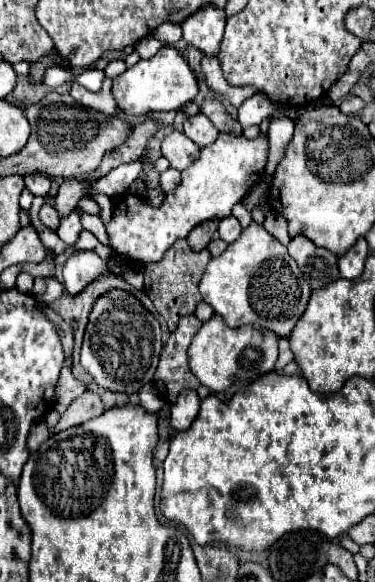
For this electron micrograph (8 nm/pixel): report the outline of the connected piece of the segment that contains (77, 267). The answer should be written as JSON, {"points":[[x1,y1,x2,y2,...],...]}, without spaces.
{"points":[[94,249,90,251,74,251,68,255,62,275,64,275,64,287,68,293,80,293,90,281,100,277,104,271,110,271,108,263,98,257]]}

